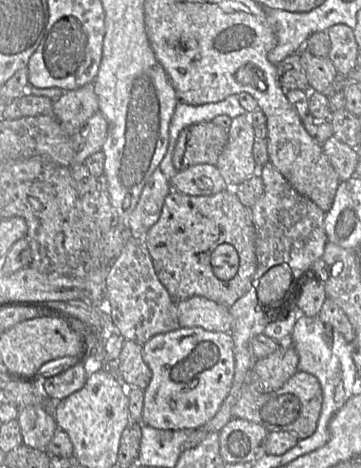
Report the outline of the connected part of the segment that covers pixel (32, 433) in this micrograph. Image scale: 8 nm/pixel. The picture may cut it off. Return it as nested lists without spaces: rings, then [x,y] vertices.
[[[31,405],[18,409],[16,420],[21,429],[23,444],[45,450],[58,428],[53,414],[42,405]]]

